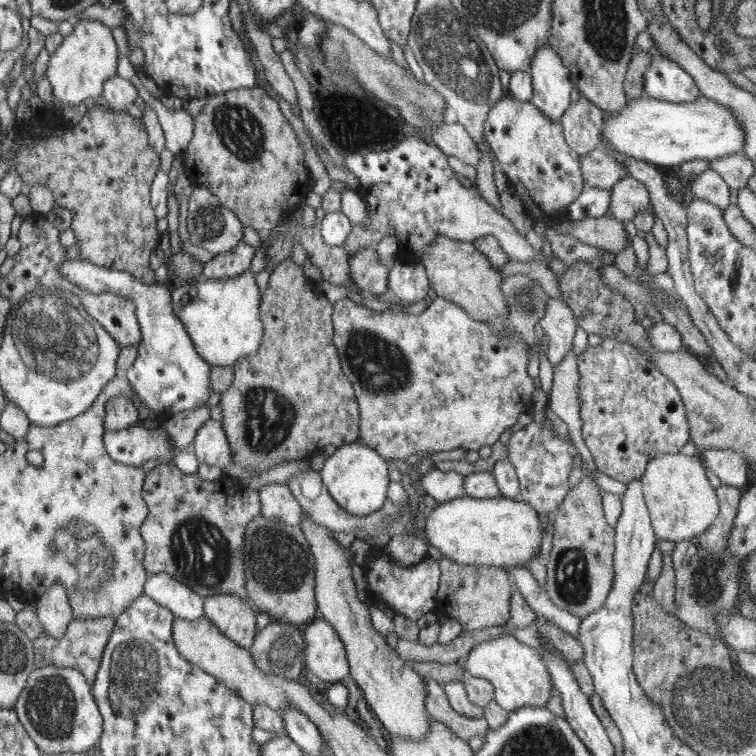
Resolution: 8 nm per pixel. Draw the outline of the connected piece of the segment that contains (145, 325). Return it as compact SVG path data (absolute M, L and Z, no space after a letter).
M69 259L60 265L58 270L62 276L66 276L76 286L90 293L111 292L132 298L136 303L136 315L141 325L142 340L137 346L136 360L127 370L127 377L145 407L168 418L183 410L195 409L207 402L212 393L211 366L198 356L188 332L174 314L171 299L173 285L144 284L138 278L130 276L128 272L100 267L88 260Z

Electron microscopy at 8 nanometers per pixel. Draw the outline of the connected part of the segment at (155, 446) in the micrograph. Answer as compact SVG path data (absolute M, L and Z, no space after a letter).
M134 424L124 430L105 430L108 454L119 463L142 466L148 460L157 464L173 462L175 452L166 430Z

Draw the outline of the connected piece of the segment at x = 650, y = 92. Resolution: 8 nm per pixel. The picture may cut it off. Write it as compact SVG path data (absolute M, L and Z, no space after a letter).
M654 57L643 77L644 96L648 98L683 103L701 94L692 76L666 57Z

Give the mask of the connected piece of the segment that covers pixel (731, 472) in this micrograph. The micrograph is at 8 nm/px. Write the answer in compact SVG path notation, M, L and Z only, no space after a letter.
M704 449L699 453L706 469L712 471L723 485L742 487L751 478L751 463L742 453L730 449Z

